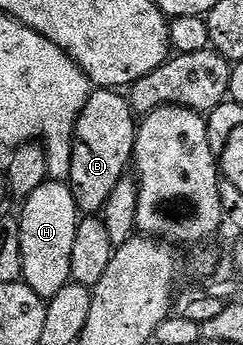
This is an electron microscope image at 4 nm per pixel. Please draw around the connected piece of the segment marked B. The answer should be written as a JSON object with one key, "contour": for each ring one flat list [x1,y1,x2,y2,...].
{"contour":[[95,88,91,92,88,103,84,103,84,111,80,111,78,122,74,128,72,167,70,168,70,176,68,178,72,195,83,214,98,215,105,209,112,191,116,191,116,183,120,183,120,179,127,176,128,170,131,168,134,160,134,144,137,138,138,125,136,124,136,114,130,108,129,100,121,92,113,89]]}

